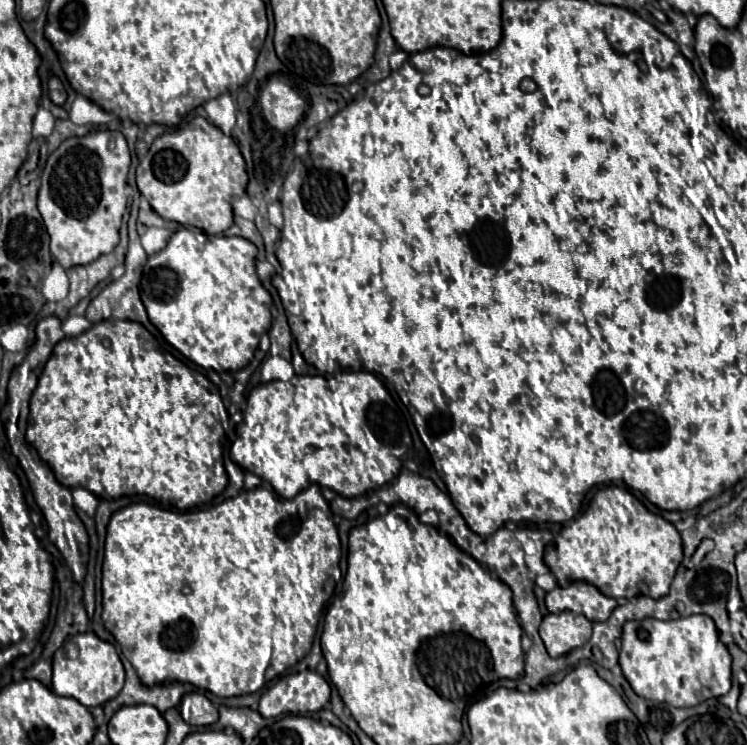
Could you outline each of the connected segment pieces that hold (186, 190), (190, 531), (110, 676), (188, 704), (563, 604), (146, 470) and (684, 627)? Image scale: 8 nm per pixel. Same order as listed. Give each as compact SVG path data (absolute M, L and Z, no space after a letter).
M197 115L183 127L163 133L151 143L137 167L137 187L163 219L217 235L233 223L231 199L245 193L247 171L233 137L227 137L219 127Z
M309 485L293 499L277 497L267 487L255 487L251 491L241 491L237 497L231 497L219 505L197 509L197 511L183 511L183 513L165 511L147 503L133 503L113 513L107 525L105 559L102 566L103 612L101 617L105 621L105 627L115 635L123 653L133 663L141 681L145 681L145 685L163 683L165 679L169 679L169 681L191 683L219 697L255 693L265 685L266 681L279 677L311 651L311 643L315 637L315 629L317 629L323 605L333 595L333 587L335 587L333 567L339 563L339 559L341 559L339 533L333 523L331 507L323 499L319 485Z
M93 631L69 635L53 657L53 691L63 697L73 697L85 707L103 705L117 697L125 681L123 663L109 641L99 639Z
M187 693L183 697L183 713L187 713L187 723L201 727L201 725L211 725L217 721L217 709L213 703L203 695L203 693Z
M575 581L567 587L555 587L549 591L545 605L551 613L569 609L577 615L585 615L589 621L607 621L611 611L617 607L617 601L601 595L601 591L587 581Z
M105 319L85 333L77 337L61 339L49 361L45 363L45 369L39 377L39 383L31 395L31 413L29 413L29 425L27 425L27 441L37 449L39 457L53 469L57 481L61 485L75 489L83 487L91 493L97 493L101 499L117 499L123 495L149 495L159 501L173 503L177 509L193 509L205 503L211 503L213 497L217 497L229 483L225 467L223 467L223 447L221 441L225 439L225 431L221 420L230 419L215 383L211 383L203 373L187 367L185 363L177 361L170 353L159 347L159 343L153 339L153 335L137 321L123 321L123 319Z
M689 615L675 621L641 619L623 627L619 665L639 697L665 701L673 707L695 707L731 689L731 653L719 639L709 615Z

